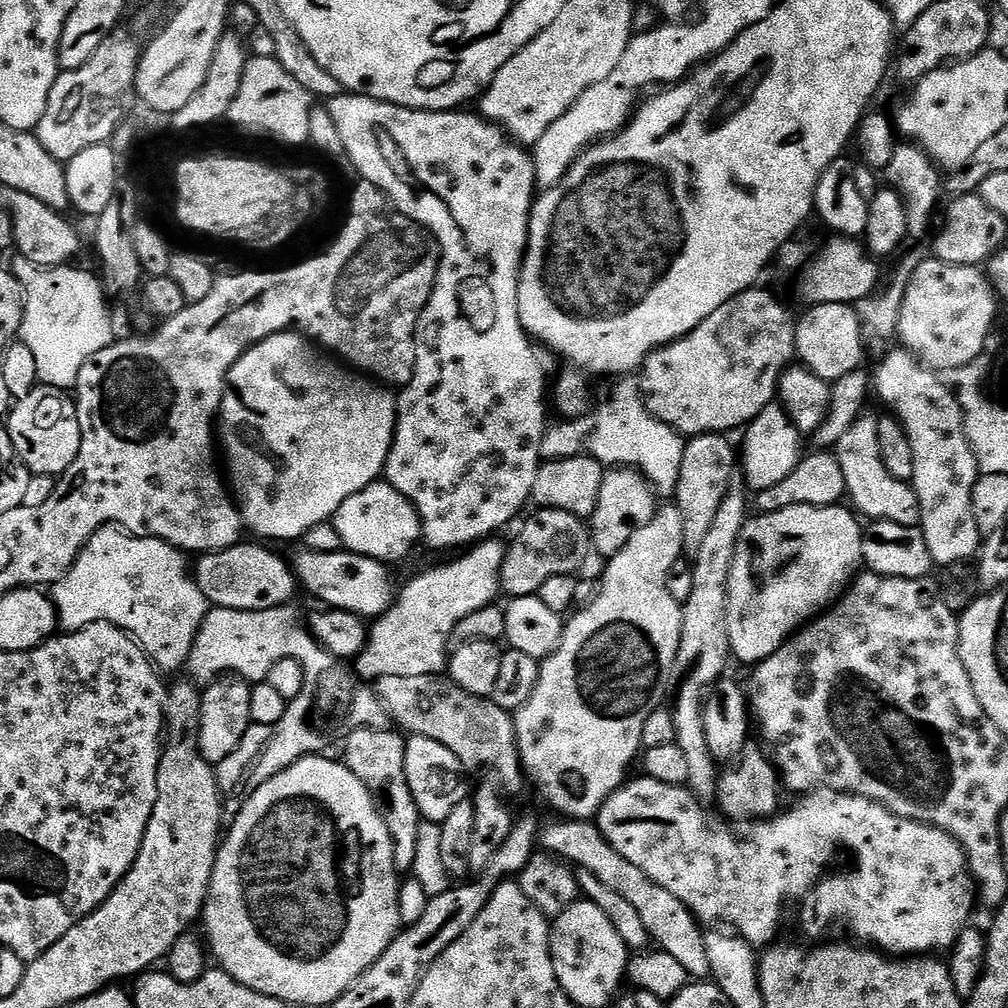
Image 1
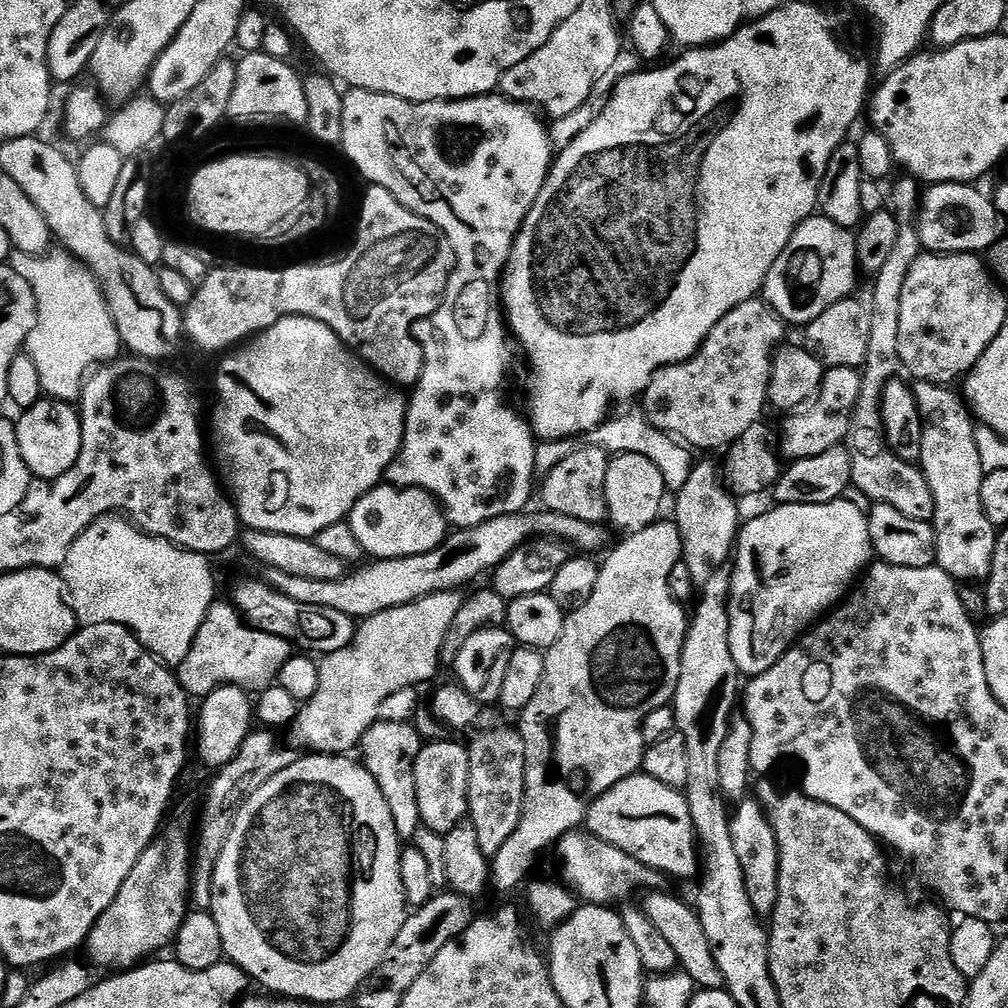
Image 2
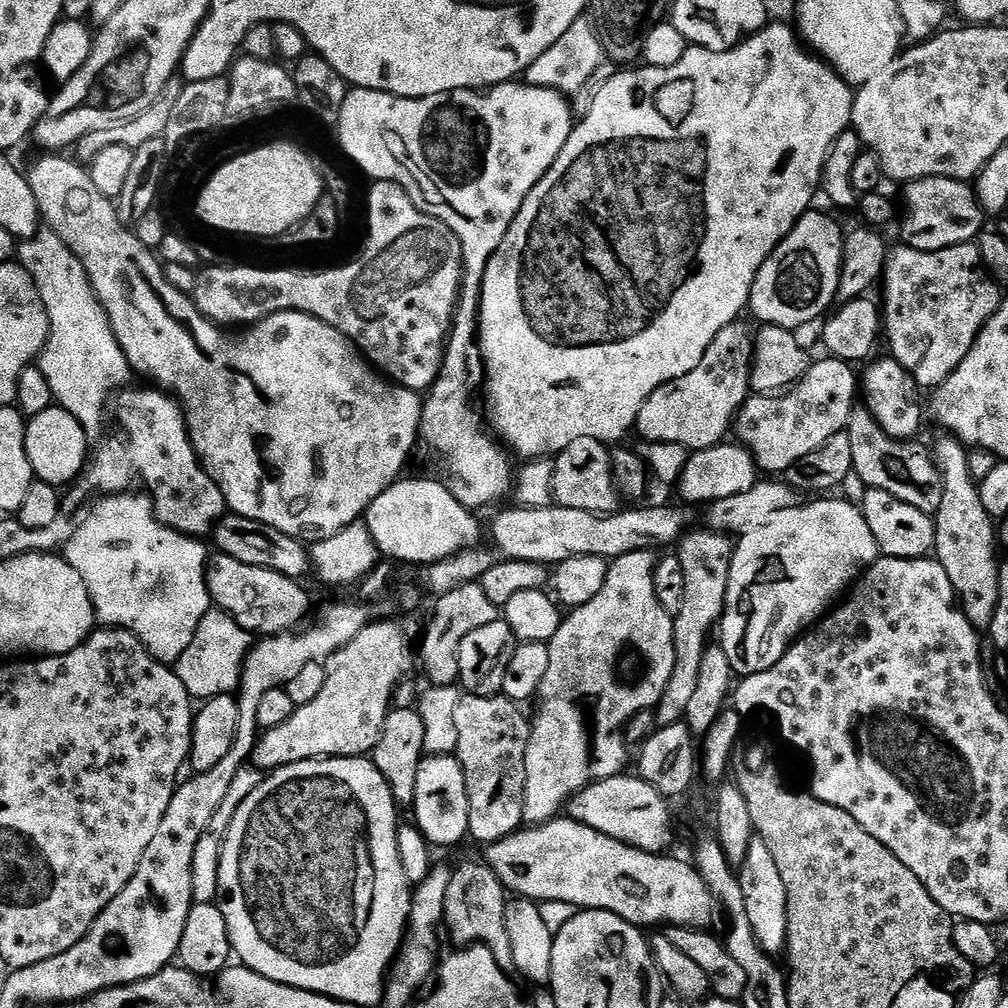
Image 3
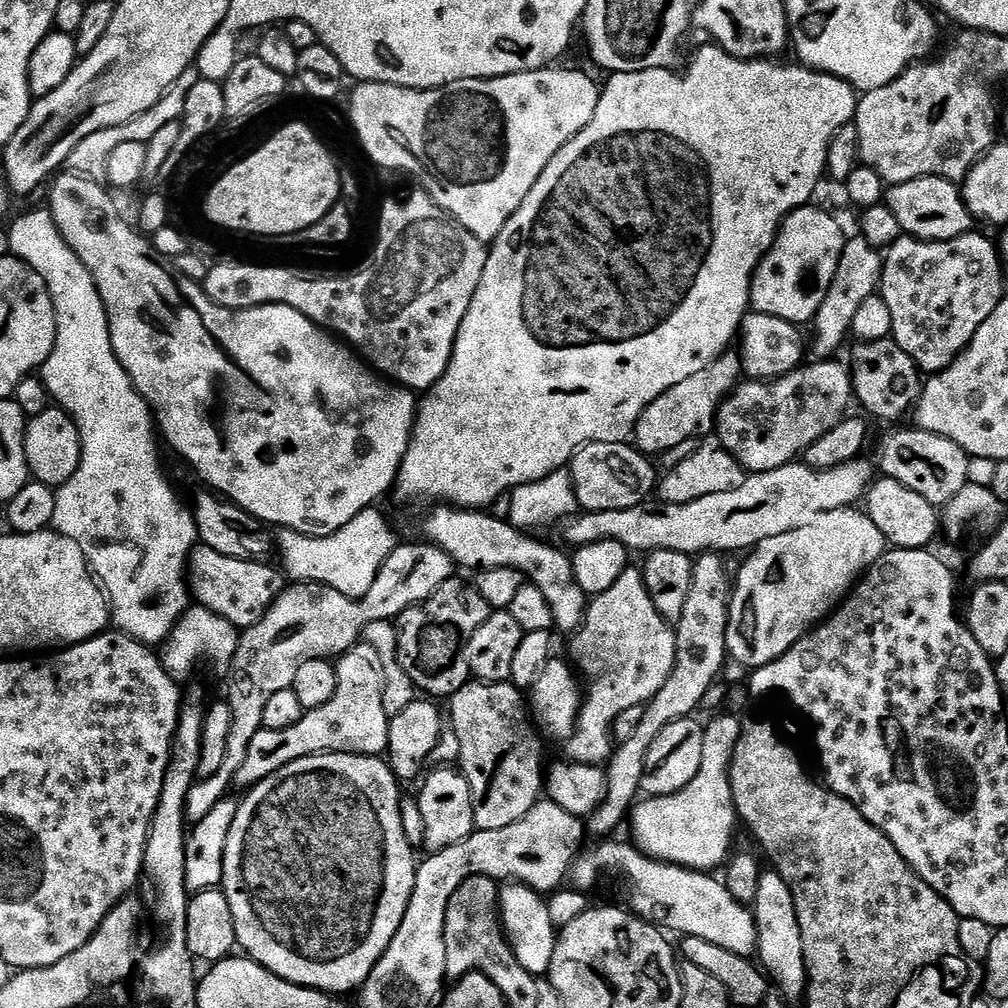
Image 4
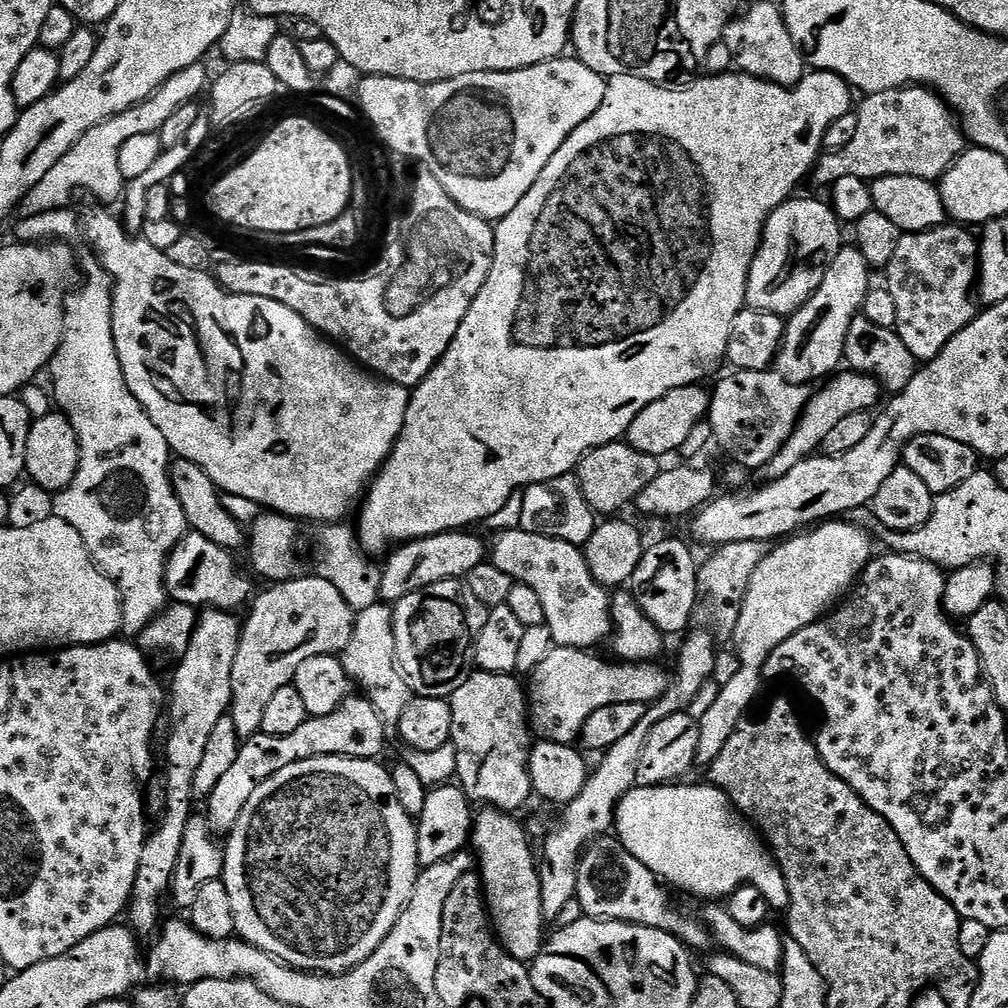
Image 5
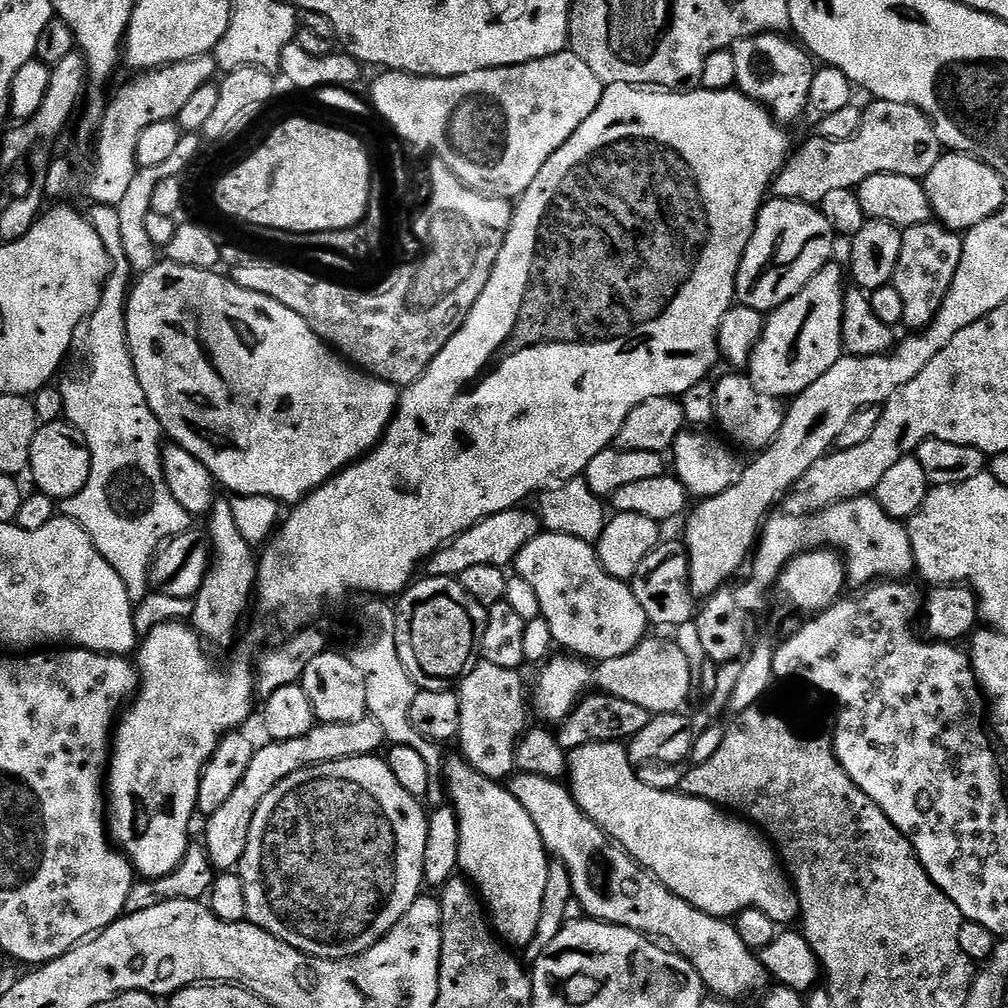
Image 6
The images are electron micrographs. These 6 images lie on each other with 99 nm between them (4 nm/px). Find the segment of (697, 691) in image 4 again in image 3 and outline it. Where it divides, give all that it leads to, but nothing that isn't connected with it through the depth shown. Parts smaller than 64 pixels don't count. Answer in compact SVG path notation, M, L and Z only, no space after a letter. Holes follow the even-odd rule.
M701 526L697 532L685 531L678 541L678 555L682 562L682 574L686 574L686 594L682 597L682 610L674 613L674 674L670 674L670 686L655 709L656 723L678 724L685 719L690 697L698 686L698 670L702 658L710 646L708 635L713 635L726 606L726 590L730 582L730 566L734 540L731 535Z

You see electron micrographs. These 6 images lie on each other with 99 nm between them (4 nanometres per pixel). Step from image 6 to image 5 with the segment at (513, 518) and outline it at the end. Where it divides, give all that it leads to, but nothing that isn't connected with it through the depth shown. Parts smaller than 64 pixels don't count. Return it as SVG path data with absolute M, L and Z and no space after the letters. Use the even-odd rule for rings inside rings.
M475 531L443 532L427 536L421 540L401 543L387 557L387 559L389 558L388 565L386 563L383 565L380 577L381 601L395 602L401 600L406 598L406 594L414 594L426 586L434 586L434 582L467 578L470 570L474 570L474 566L485 563L486 560L486 544L484 548L483 542L472 532Z

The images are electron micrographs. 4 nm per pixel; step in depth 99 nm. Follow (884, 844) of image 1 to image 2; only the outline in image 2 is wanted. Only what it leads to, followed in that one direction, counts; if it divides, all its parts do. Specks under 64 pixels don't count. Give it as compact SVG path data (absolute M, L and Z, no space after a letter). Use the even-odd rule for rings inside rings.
M637 774L615 784L588 808L586 828L602 842L622 850L655 872L688 880L702 864L688 797L683 791Z

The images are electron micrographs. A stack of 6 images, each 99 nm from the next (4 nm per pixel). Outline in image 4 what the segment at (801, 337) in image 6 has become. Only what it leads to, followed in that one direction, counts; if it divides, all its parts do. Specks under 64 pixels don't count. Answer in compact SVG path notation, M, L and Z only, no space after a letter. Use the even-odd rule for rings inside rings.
M862 238L855 239L845 239L838 270L814 321L817 352L815 355L820 358L828 358L836 354L840 343L846 338L849 339L854 314L858 312L862 302L866 302L866 298L877 295L880 287L881 253Z

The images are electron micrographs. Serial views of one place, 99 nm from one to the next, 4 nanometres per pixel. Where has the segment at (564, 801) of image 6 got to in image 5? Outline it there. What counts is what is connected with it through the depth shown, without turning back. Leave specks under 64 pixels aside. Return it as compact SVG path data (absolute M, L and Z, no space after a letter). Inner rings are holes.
M615 835L599 837L580 860L580 885L576 891L576 899L582 902L585 917L594 920L620 920L623 924L641 924L654 930L671 932L692 950L706 947L708 940L710 944L710 933L707 927L699 919L696 921L683 916L672 905L671 898L664 891L666 891L665 885L642 862L638 862L638 858L634 858L634 854L630 854L630 850L626 850Z

